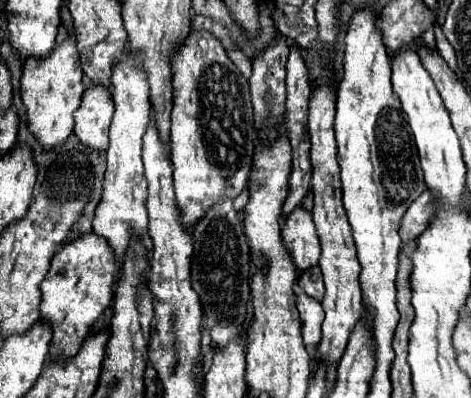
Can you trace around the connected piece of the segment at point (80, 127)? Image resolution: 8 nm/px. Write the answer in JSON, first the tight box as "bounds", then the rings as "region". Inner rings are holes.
{"bounds":[75,87,113,153],"region":[[[89,87],[85,91],[81,107],[75,111],[75,135],[85,147],[97,153],[107,151],[113,111],[111,93],[105,87]]]}

